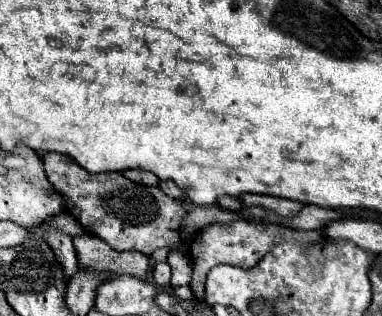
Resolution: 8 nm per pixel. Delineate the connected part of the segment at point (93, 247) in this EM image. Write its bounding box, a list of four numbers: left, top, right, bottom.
[74,236,150,282]

